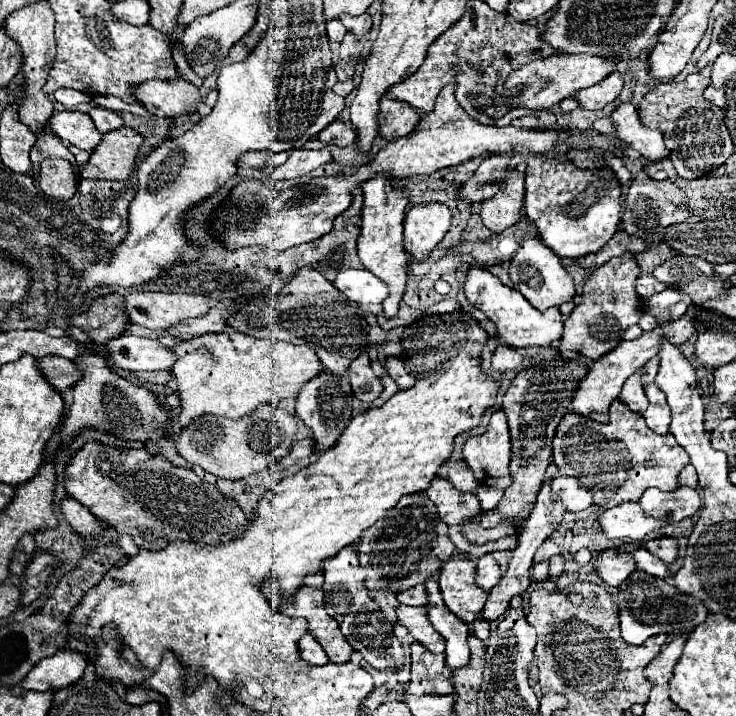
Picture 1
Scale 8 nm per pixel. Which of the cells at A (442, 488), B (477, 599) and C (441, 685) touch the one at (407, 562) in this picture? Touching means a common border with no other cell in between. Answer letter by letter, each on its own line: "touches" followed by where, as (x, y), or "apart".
A: touches (436, 508)
B: touches (442, 561)
C: apart

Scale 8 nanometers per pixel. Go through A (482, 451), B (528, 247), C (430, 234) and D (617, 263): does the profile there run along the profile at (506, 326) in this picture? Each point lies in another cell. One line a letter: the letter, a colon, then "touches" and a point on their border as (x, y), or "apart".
A: apart
B: touches (532, 304)
C: apart
D: touches (563, 328)

